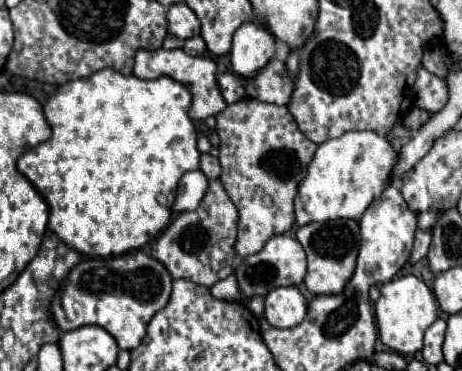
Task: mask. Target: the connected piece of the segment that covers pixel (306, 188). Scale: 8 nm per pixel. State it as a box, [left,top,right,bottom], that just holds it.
[294,130,398,226]

